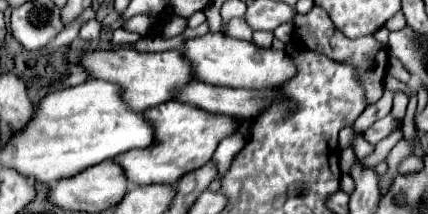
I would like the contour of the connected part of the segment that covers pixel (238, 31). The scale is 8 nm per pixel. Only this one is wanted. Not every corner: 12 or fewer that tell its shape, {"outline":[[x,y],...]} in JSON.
{"outline":[[231,19],[227,35],[251,41],[253,29],[243,19]]}

